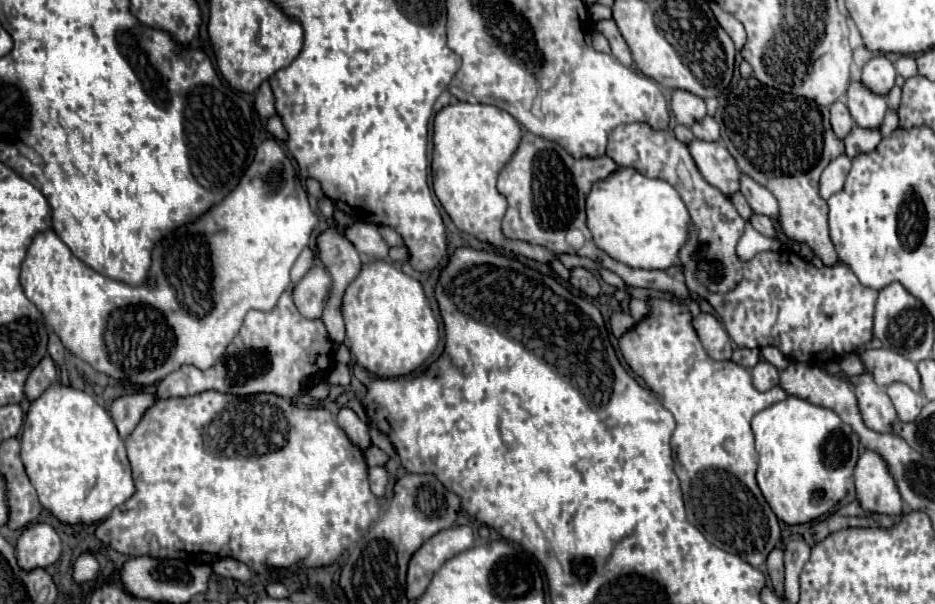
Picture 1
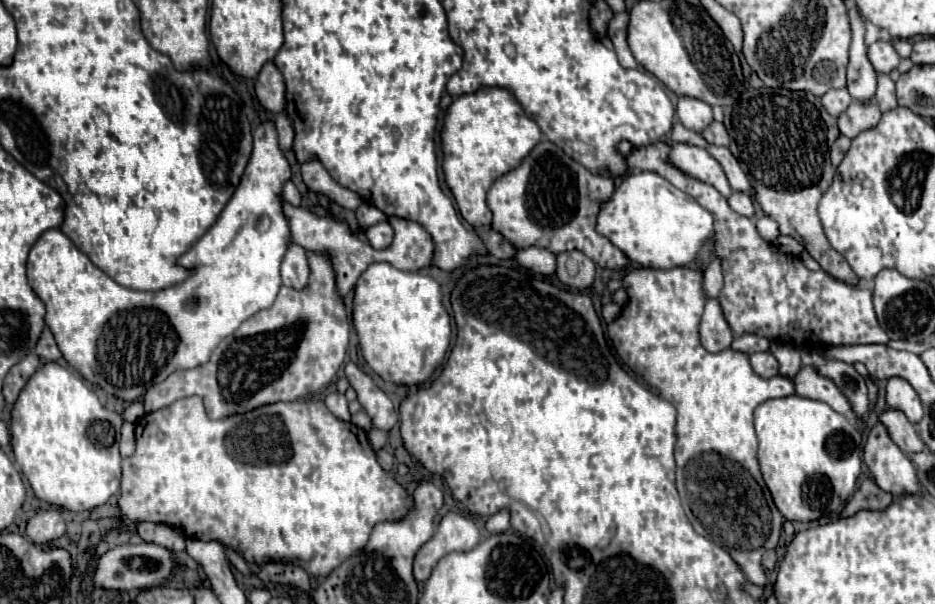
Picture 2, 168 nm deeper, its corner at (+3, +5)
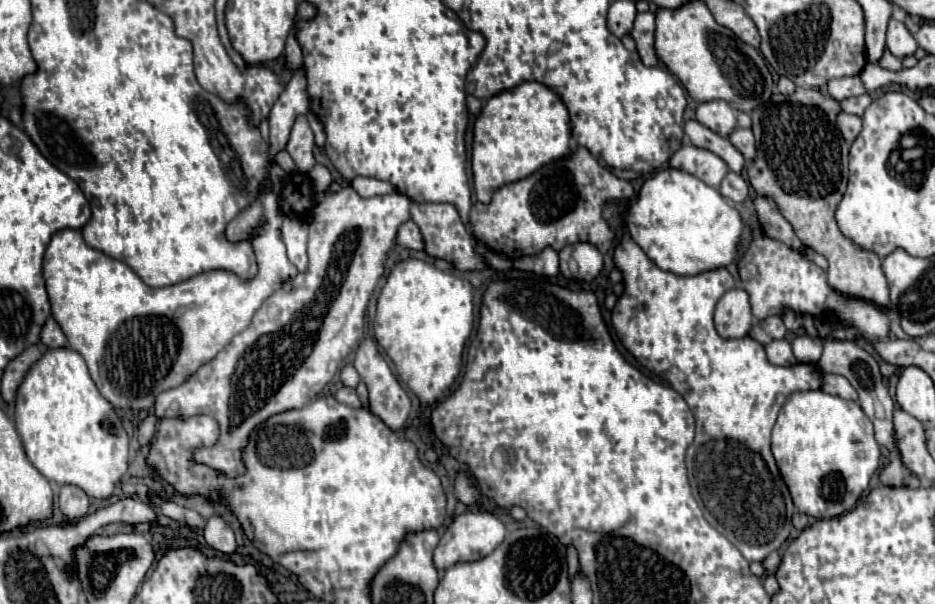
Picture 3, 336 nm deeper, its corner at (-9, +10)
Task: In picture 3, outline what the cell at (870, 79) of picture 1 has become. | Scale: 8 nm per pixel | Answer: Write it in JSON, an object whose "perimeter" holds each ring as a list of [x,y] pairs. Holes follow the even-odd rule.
{"perimeter":[[[897,20],[889,22],[889,28],[887,28],[887,50],[893,56],[897,56],[897,58],[911,56],[917,50],[917,42],[909,34],[909,30],[903,26],[903,22],[897,22]]]}

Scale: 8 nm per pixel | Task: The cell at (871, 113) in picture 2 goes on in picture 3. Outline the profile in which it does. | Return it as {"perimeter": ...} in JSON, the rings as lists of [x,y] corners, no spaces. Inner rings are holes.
{"perimeter":[[[863,94],[861,98],[847,98],[845,102],[841,102],[841,108],[843,108],[843,112],[861,118],[871,102],[873,102],[873,98],[869,94]]]}

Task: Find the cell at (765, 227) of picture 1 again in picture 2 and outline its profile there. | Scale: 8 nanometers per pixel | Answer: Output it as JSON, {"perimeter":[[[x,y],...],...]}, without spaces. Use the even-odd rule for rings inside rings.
{"perimeter":[[[733,191],[729,197],[727,197],[727,203],[729,207],[739,213],[739,215],[745,215],[745,217],[753,217],[755,213],[755,205],[753,205],[753,199],[741,191]]]}

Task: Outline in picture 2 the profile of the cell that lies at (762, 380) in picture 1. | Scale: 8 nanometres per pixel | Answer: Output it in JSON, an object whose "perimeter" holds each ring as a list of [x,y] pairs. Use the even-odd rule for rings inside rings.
{"perimeter":[[[769,351],[753,353],[751,355],[751,367],[761,377],[773,377],[773,375],[779,373],[779,363],[777,363],[777,359]]]}

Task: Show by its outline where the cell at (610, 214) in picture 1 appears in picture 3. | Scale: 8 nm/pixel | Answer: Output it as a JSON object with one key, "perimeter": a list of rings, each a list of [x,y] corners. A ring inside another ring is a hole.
{"perimeter":[[[665,168],[647,178],[629,206],[625,218],[631,238],[661,268],[681,276],[693,276],[711,268],[727,266],[737,258],[737,244],[743,232],[739,212],[715,188],[695,176]]]}

